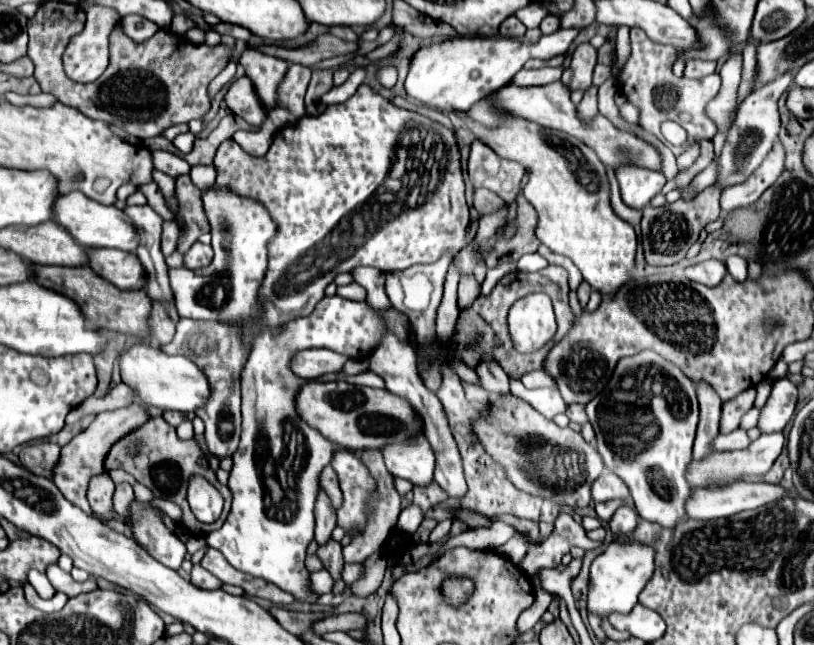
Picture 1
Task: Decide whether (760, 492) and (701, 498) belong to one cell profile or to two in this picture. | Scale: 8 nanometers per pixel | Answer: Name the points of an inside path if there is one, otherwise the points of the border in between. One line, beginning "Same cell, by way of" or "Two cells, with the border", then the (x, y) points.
Same cell, by way of (738, 493)

